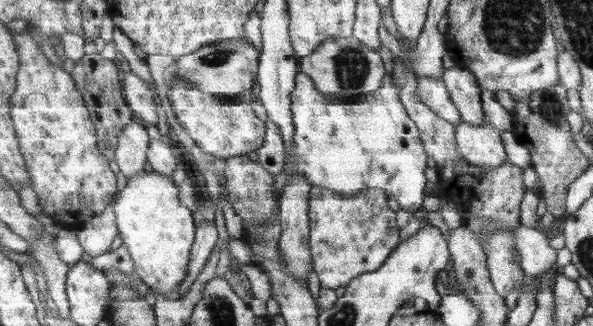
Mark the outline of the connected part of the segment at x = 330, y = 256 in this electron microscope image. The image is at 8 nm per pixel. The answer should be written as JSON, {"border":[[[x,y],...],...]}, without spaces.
{"border":[[[312,187],[310,248],[321,287],[343,291],[359,275],[382,267],[398,247],[399,229],[395,226],[395,214],[387,208],[385,200],[385,194],[378,188],[345,196],[330,188]]]}

